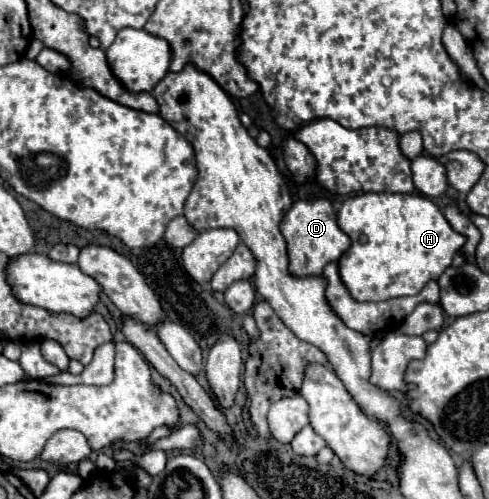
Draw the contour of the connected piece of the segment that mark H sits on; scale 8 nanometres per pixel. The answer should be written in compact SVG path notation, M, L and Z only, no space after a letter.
M367 192L351 196L343 202L337 214L339 228L351 238L349 250L339 258L339 274L351 296L359 302L379 302L397 296L417 294L429 280L437 280L445 268L451 266L453 256L463 248L465 236L455 232L445 220L443 212L425 196Z

